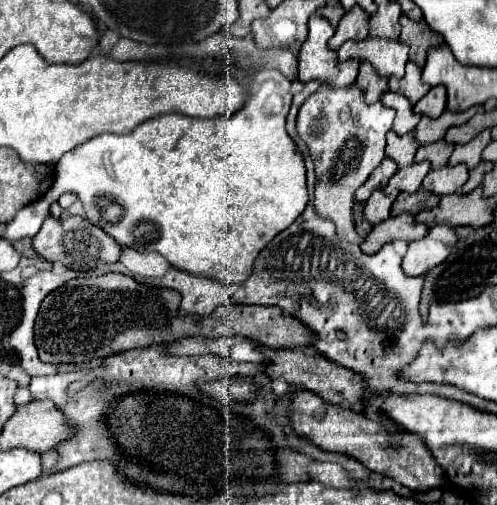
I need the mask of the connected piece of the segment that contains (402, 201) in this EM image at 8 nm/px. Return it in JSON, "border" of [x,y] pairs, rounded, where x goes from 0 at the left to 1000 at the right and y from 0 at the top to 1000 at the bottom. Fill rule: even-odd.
{"border":[[[841,376],[833,384],[805,384],[789,408],[789,424],[805,424],[805,420],[829,420],[829,424],[841,424],[849,416],[861,416],[861,412],[873,412],[877,404],[885,400],[885,388],[877,384],[865,384],[857,376]]]}

